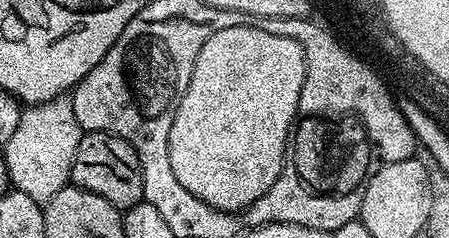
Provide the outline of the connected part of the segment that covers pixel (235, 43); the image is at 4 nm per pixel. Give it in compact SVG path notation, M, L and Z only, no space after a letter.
M225 27L225 31L217 31L205 39L205 47L197 55L197 63L193 67L193 75L189 79L189 87L185 87L185 95L181 95L179 106L175 109L173 115L173 127L169 127L169 167L173 167L173 175L185 191L192 195L197 195L209 207L220 209L226 213L242 213L243 210L250 207L254 201L261 199L283 170L283 160L287 157L287 146L289 138L293 132L293 126L297 121L299 112L299 100L301 99L301 87L305 83L305 51L301 43L294 41L292 37L285 35L269 35L269 31L257 31L257 27Z

